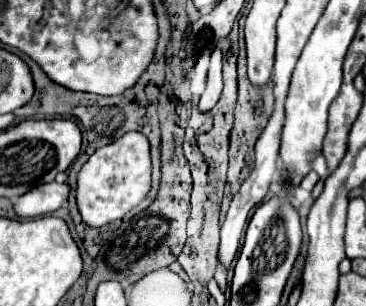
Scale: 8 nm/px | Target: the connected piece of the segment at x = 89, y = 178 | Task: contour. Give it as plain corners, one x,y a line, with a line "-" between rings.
129,131
113,143
97,149
79,171
77,207
81,217
91,227
103,227
121,219
141,201
151,189
151,147
143,133

